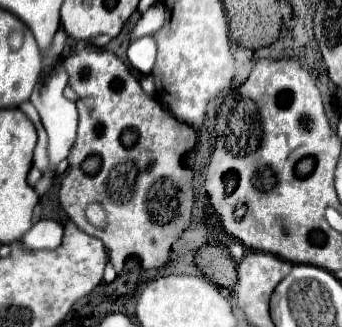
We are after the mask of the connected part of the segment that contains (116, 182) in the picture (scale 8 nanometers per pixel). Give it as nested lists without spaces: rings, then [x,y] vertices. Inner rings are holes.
[[[87,45],[83,51],[69,55],[63,59],[63,69],[69,75],[69,85],[77,93],[77,111],[79,111],[79,129],[77,141],[71,147],[67,157],[69,169],[61,181],[61,207],[69,215],[69,219],[85,233],[101,239],[109,251],[109,259],[117,273],[123,271],[127,257],[139,257],[143,269],[159,269],[169,259],[169,249],[173,241],[187,229],[191,219],[191,205],[193,205],[193,173],[183,163],[185,153],[191,151],[197,143],[197,133],[187,123],[173,119],[173,115],[161,107],[159,101],[149,97],[139,81],[129,73],[129,69],[101,47]],[[83,97],[93,99],[93,109],[83,103]],[[133,131],[135,141],[131,145],[123,143],[123,133]],[[93,201],[99,201],[107,211],[107,227],[97,229],[85,217],[85,207]],[[133,231],[133,249],[121,249],[121,235],[131,235]]]

